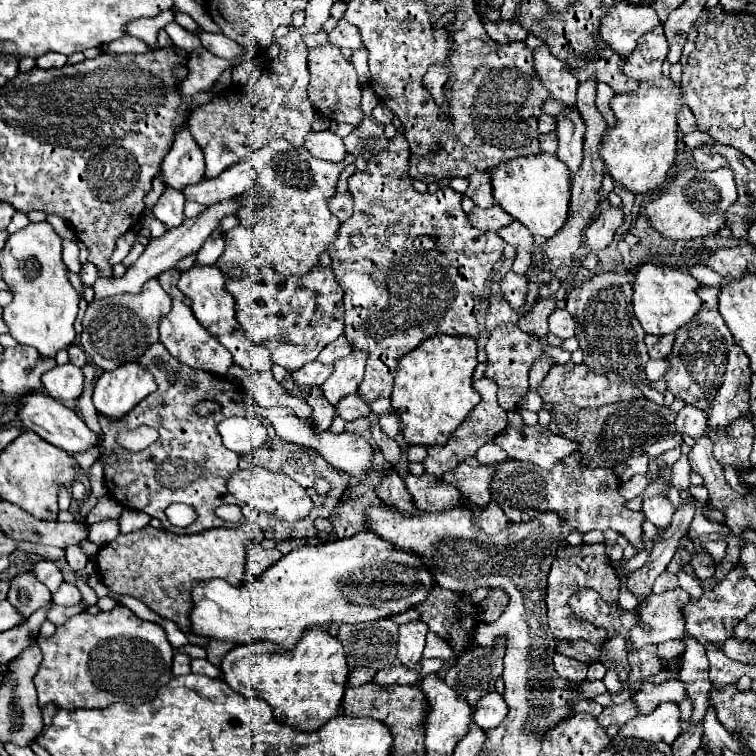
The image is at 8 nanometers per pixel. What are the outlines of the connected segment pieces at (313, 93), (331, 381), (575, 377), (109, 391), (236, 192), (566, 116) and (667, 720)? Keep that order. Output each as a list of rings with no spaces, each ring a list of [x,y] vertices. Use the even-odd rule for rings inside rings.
[[[322,46],[322,48],[312,48],[308,52],[308,72],[310,72],[310,84],[308,84],[308,96],[314,104],[314,110],[334,122],[348,122],[358,126],[362,120],[362,108],[360,108],[360,98],[362,90],[358,84],[356,70],[350,60],[346,60],[336,46]]]
[[[350,352],[346,358],[338,360],[334,364],[332,376],[320,386],[324,398],[330,404],[336,404],[342,396],[354,394],[360,386],[360,380],[364,378],[364,366],[366,366],[368,352]]]
[[[574,362],[552,366],[550,372],[546,374],[546,378],[540,382],[538,394],[542,396],[544,402],[556,404],[556,402],[568,400],[568,402],[576,404],[578,408],[600,408],[604,404],[644,398],[644,394],[636,386],[626,384],[626,382],[610,382],[604,374],[594,374],[586,364],[574,364]]]
[[[134,360],[112,372],[104,372],[96,380],[92,400],[100,414],[110,420],[120,420],[156,388],[154,376]]]
[[[238,162],[212,180],[202,180],[200,184],[188,186],[184,190],[184,196],[186,200],[194,200],[198,204],[212,206],[216,202],[244,194],[254,184],[256,184],[256,170],[252,170],[252,164]]]
[[[576,108],[566,110],[558,118],[558,152],[556,156],[568,166],[570,176],[580,170],[582,164],[582,142],[584,142],[584,122]]]
[[[672,702],[660,704],[648,716],[636,716],[620,726],[618,734],[612,738],[610,744],[616,744],[624,738],[640,738],[648,742],[666,742],[672,744],[680,734],[680,712],[678,706]]]

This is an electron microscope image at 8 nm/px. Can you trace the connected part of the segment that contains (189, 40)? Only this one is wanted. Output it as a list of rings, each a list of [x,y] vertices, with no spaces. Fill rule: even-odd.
[[[176,22],[166,24],[166,26],[164,26],[164,30],[166,30],[166,32],[168,32],[168,36],[172,38],[174,46],[178,46],[178,48],[182,48],[182,50],[186,50],[186,52],[192,52],[192,50],[196,50],[196,48],[200,46],[198,36],[196,36],[194,32],[188,32],[188,30],[180,28]]]

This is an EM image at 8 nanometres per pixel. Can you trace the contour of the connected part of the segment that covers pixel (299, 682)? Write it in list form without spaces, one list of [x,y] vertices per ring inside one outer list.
[[[320,628],[306,630],[292,652],[276,650],[276,644],[270,642],[238,644],[224,656],[220,670],[232,690],[250,698],[262,698],[270,704],[280,724],[298,732],[312,732],[340,714],[348,678],[342,644]]]

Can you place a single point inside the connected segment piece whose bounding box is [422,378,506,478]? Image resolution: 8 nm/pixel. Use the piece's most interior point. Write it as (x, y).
(486, 420)

